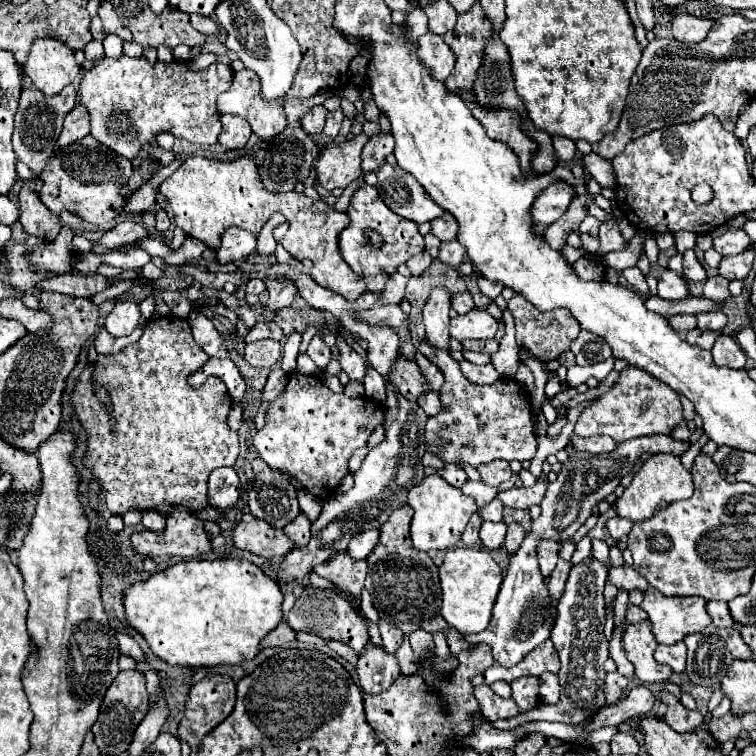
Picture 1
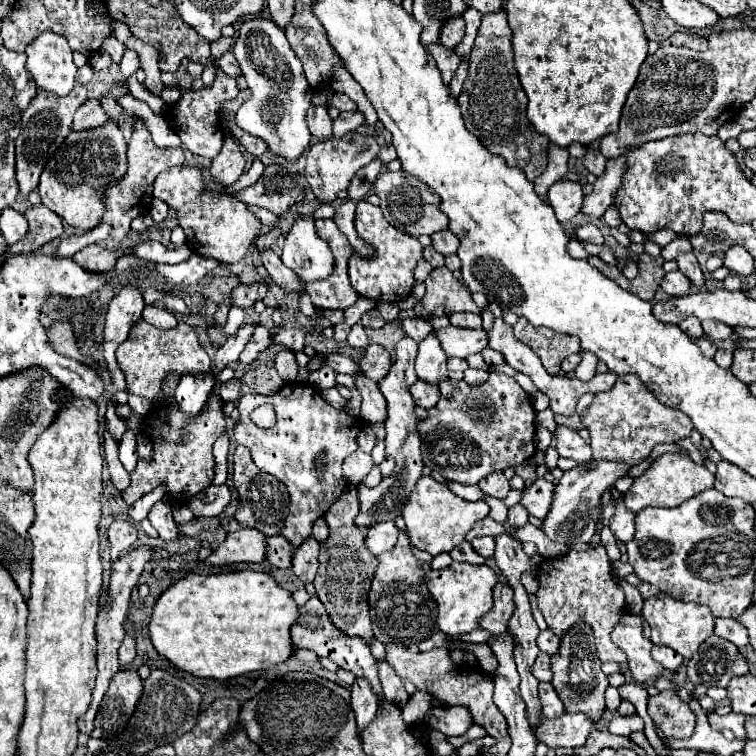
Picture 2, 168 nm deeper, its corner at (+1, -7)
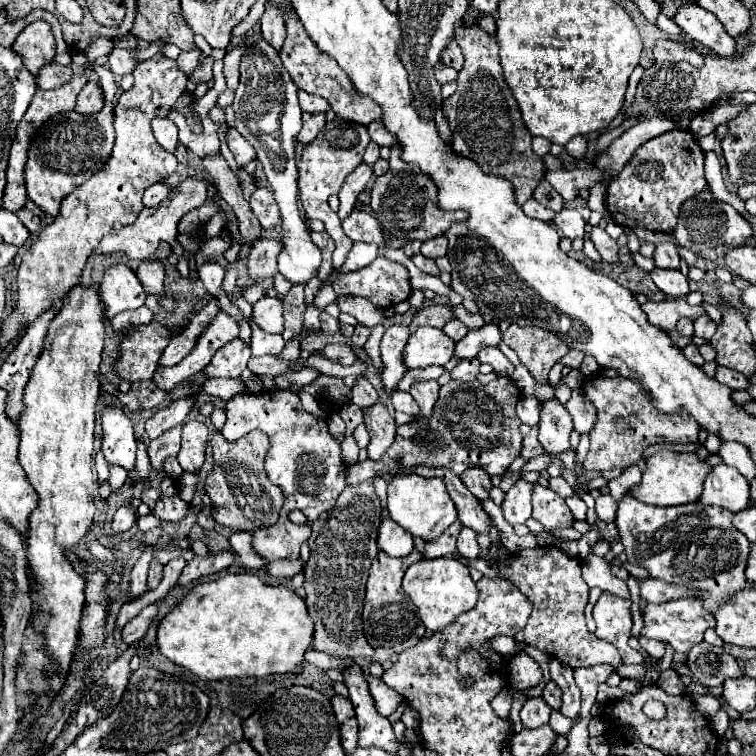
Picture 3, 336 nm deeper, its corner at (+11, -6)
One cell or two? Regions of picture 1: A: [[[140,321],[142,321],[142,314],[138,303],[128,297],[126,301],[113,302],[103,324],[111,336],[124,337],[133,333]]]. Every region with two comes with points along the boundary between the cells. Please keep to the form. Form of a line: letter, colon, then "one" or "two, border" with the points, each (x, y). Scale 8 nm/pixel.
A: one

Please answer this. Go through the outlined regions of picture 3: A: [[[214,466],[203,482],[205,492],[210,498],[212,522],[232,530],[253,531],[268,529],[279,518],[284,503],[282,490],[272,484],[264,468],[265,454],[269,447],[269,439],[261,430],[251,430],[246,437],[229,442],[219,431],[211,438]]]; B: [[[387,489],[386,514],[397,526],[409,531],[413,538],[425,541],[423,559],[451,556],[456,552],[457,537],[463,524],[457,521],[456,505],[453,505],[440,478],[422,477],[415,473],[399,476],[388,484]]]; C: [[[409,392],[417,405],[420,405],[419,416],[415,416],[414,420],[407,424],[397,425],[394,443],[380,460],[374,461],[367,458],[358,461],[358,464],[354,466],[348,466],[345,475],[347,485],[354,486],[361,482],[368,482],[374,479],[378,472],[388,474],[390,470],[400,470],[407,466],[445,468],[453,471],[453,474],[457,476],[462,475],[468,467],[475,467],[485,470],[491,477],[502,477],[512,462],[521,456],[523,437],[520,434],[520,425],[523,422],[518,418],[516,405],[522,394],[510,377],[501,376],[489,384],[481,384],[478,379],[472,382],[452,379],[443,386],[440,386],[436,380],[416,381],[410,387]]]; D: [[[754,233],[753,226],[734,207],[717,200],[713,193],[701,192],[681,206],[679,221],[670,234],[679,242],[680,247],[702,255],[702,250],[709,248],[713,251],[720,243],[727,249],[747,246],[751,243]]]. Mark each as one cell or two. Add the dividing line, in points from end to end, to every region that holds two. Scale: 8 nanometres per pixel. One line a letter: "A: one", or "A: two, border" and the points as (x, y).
A: one
B: two, border (457, 521), (454, 521), (431, 541), (425, 542)
C: two, border (441, 386), (429, 414), (427, 416), (418, 416)
D: one

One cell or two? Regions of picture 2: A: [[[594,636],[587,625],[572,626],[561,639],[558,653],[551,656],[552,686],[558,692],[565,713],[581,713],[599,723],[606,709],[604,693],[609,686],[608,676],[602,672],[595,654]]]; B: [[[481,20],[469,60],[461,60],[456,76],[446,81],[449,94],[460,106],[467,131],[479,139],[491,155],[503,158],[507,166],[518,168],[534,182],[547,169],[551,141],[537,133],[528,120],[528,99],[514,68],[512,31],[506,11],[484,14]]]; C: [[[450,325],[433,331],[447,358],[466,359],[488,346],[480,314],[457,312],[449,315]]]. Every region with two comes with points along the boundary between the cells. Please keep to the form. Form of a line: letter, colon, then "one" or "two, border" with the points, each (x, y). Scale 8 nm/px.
A: one
B: two, border (468, 60), (465, 79), (457, 99)
C: two, border (450, 325), (453, 324), (465, 328), (481, 328)

